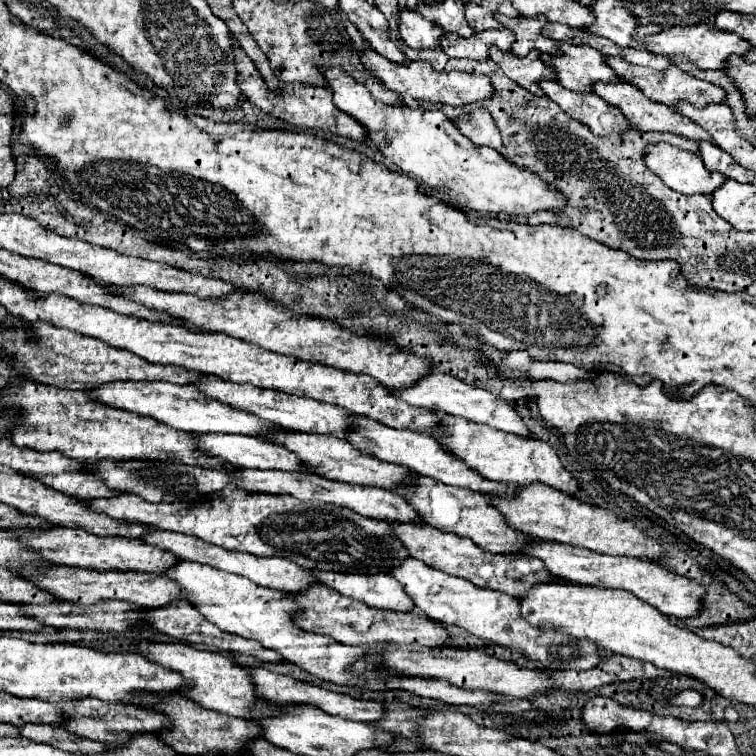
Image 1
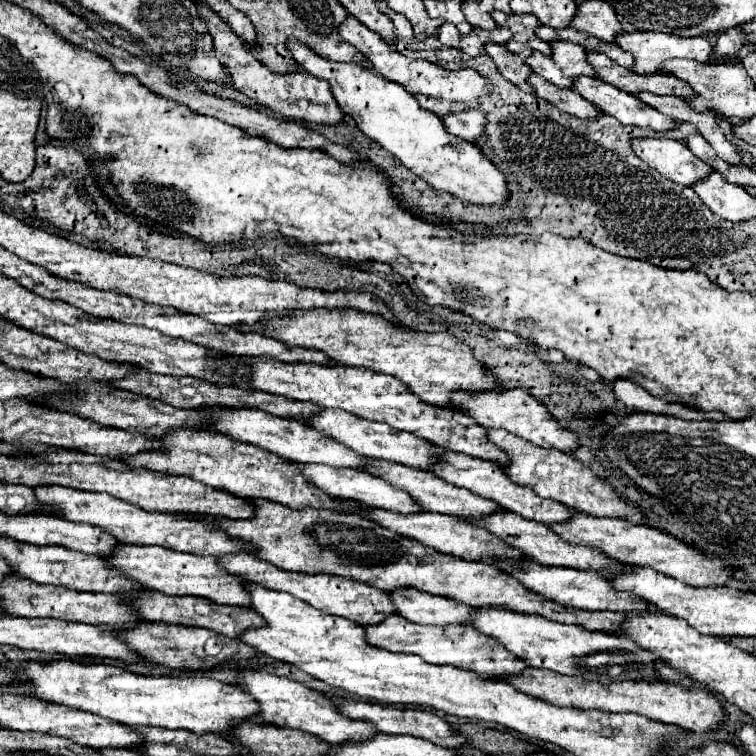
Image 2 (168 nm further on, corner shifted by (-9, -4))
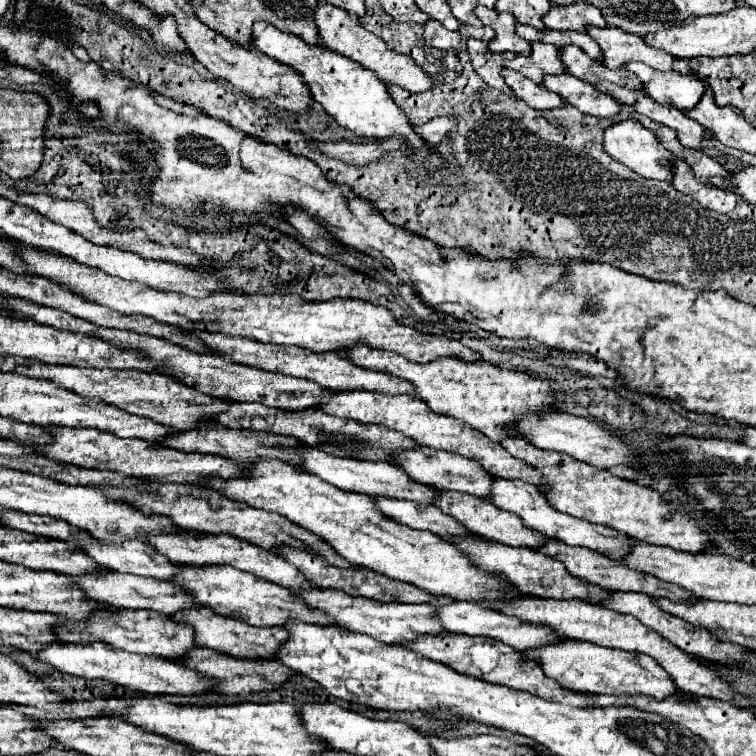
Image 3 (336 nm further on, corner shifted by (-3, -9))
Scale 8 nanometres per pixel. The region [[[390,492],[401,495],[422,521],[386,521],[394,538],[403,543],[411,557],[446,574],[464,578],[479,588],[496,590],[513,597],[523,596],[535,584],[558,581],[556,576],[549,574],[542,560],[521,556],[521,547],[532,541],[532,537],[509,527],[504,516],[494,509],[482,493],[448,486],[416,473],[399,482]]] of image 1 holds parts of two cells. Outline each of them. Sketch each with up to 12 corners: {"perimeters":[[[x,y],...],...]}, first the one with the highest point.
{"perimeters":[[[414,473],[390,489],[422,523],[492,554],[533,540],[487,498]],[[388,521],[411,557],[521,597],[558,581],[539,558],[492,554],[430,524]]]}

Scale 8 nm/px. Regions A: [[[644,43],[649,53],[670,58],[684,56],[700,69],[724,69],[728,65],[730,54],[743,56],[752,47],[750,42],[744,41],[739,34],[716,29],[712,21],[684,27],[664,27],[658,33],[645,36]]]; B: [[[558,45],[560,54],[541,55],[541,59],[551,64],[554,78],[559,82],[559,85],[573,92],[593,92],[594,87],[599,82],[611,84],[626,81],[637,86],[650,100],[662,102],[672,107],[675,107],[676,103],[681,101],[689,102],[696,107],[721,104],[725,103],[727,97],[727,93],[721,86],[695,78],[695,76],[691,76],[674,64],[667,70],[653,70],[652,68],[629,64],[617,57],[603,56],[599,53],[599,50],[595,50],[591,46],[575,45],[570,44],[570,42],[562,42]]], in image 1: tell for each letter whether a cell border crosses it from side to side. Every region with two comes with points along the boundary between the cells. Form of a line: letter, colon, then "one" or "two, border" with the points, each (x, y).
A: one
B: two, border (606, 57), (605, 61), (623, 80)

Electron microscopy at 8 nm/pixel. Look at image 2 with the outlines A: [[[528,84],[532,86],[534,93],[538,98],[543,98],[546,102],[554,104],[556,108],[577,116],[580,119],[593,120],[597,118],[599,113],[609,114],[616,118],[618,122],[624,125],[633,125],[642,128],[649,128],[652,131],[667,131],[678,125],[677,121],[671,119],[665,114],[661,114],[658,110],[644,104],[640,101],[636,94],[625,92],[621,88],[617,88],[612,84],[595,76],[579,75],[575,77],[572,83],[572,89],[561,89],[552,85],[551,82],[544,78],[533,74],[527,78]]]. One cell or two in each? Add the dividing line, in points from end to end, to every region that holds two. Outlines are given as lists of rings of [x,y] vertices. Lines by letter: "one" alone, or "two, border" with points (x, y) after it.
A: two, border (572, 89), (587, 99), (599, 112)

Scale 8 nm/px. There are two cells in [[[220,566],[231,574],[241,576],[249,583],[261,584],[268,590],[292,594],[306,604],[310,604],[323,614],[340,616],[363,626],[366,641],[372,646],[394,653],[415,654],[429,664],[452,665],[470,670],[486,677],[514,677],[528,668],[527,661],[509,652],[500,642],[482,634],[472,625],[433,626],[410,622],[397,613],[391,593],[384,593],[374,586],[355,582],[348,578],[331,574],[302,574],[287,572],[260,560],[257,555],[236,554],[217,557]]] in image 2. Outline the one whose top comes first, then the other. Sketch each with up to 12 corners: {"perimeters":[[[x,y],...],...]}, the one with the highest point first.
{"perimeters":[[[257,555],[217,557],[249,583],[359,626],[397,614],[391,593],[331,574],[287,572]],[[392,614],[366,641],[429,664],[514,677],[527,661],[472,625]]]}

